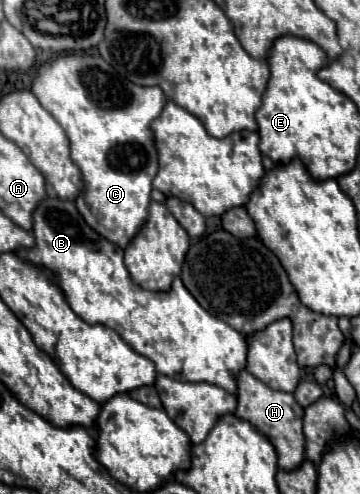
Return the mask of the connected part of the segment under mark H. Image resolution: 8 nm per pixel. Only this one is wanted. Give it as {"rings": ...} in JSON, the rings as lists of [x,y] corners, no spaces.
{"rings":[[[241,369],[237,375],[237,409],[235,415],[247,423],[251,423],[259,433],[263,433],[275,447],[279,467],[285,471],[291,471],[299,467],[305,457],[303,457],[303,407],[291,397],[291,393],[285,391],[275,391],[267,387],[263,381]]]}

